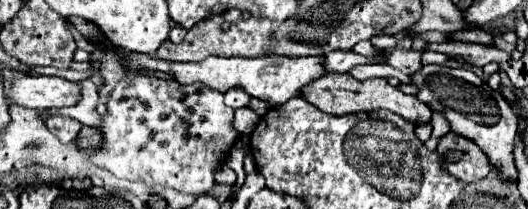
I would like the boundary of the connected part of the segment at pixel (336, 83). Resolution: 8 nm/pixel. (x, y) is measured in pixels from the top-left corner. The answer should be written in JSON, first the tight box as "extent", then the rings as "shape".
{"extent":[301,74,431,124],"shape":[[[323,74],[315,82],[309,82],[307,86],[303,86],[301,98],[307,100],[309,104],[313,104],[317,110],[321,110],[325,114],[333,114],[333,116],[373,112],[373,110],[385,108],[385,110],[391,110],[391,112],[395,112],[395,114],[399,114],[405,120],[411,120],[415,124],[431,120],[431,108],[427,108],[415,96],[403,94],[399,88],[391,86],[385,78],[371,78],[371,80],[359,82],[351,74]]]}

